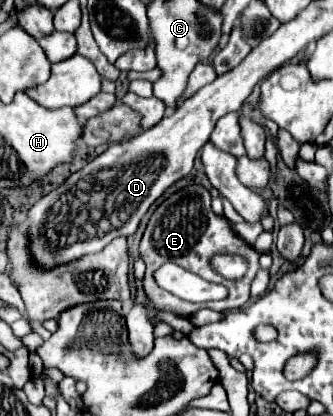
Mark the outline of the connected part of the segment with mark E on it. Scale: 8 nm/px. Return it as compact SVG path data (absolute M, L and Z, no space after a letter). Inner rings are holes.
M189 184L181 190L177 190L175 194L171 194L167 200L163 200L157 206L157 210L151 214L149 224L147 224L147 228L143 232L143 238L141 238L141 244L139 244L139 256L145 260L145 266L147 266L147 272L145 272L145 278L143 278L143 290L147 294L149 306L155 308L155 310L173 312L175 316L181 316L181 318L191 318L201 308L239 310L241 306L245 306L249 302L249 286L251 286L251 282L253 282L253 278L259 270L259 256L261 254L251 244L247 244L245 240L241 240L237 236L237 232L233 230L233 224L225 216L219 216L211 210L211 194L205 186ZM215 252L233 252L233 254L239 254L239 256L247 258L249 260L249 270L247 270L245 278L233 282L233 280L225 280L219 274L215 274L209 268L209 258ZM163 262L173 262L173 264L177 264L177 266L181 266L189 272L195 272L203 280L227 286L227 290L229 290L227 298L221 300L221 302L203 302L203 304L193 304L193 302L179 300L171 292L159 288L153 280L153 272Z

